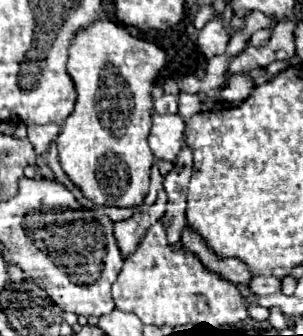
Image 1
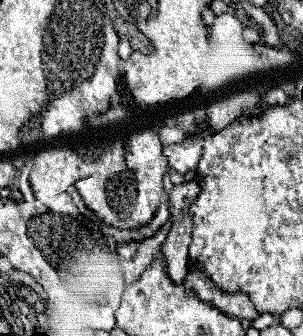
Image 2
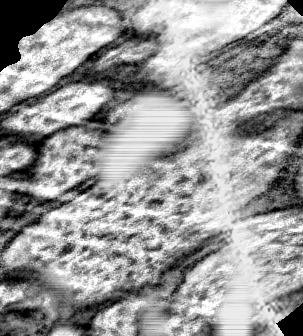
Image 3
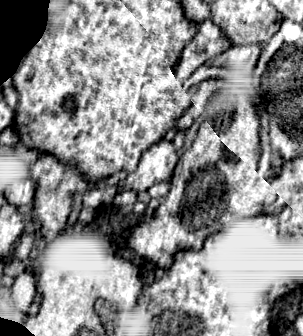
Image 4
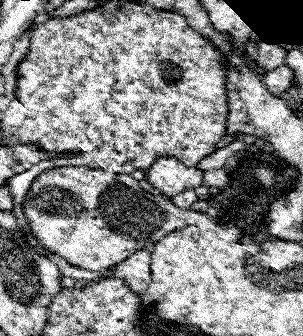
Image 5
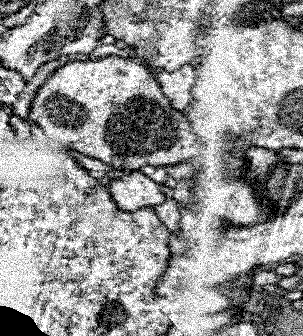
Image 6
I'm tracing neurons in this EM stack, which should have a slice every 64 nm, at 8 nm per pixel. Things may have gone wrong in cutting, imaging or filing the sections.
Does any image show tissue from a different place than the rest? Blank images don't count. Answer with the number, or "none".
3

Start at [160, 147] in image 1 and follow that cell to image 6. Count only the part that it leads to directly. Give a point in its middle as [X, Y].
[134, 190]

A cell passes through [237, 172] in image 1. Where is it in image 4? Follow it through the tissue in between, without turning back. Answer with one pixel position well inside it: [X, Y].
[114, 69]

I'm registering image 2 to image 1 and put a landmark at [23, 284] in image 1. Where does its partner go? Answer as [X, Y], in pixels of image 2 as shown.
[22, 280]

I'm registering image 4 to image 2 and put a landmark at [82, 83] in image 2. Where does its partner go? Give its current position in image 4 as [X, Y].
[178, 309]

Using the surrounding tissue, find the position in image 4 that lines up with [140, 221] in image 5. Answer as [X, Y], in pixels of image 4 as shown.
[212, 206]

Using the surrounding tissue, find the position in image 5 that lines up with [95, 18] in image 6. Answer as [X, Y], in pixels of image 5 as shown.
[40, 299]

